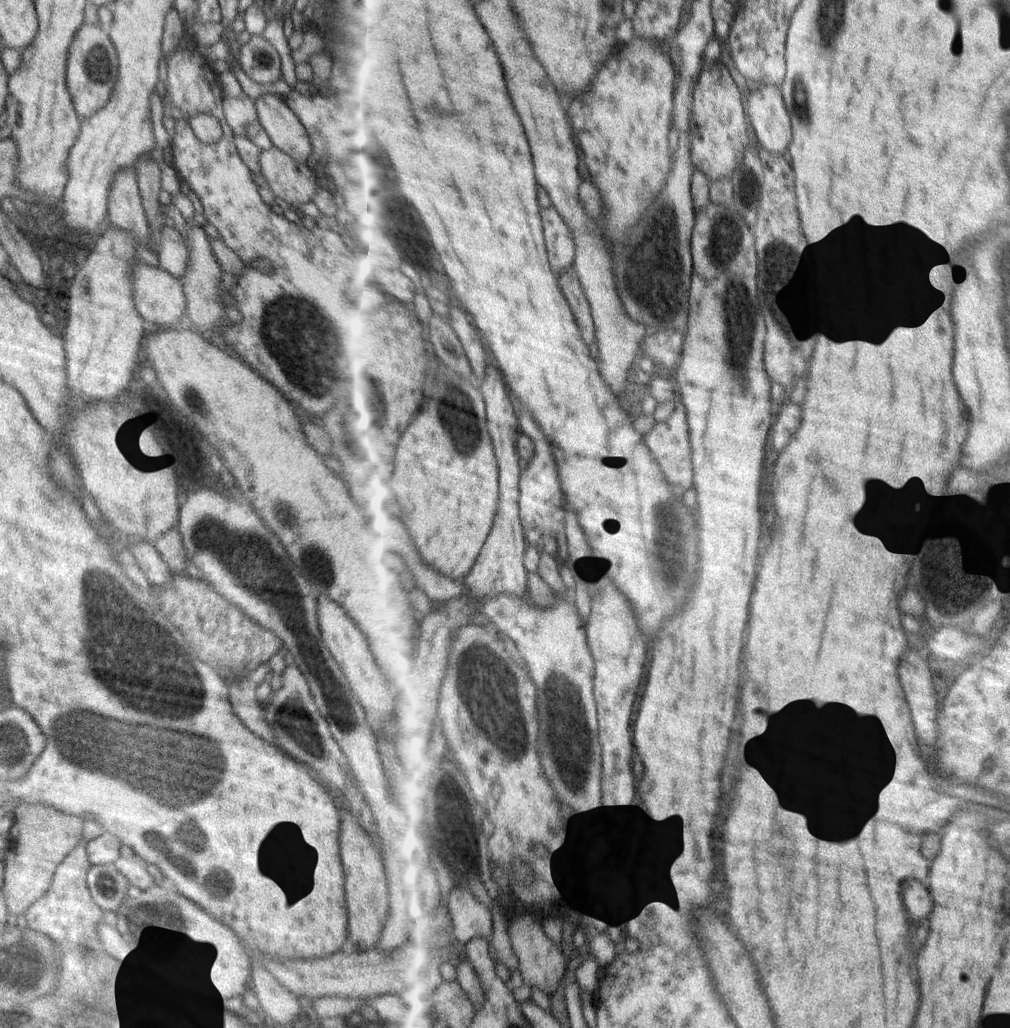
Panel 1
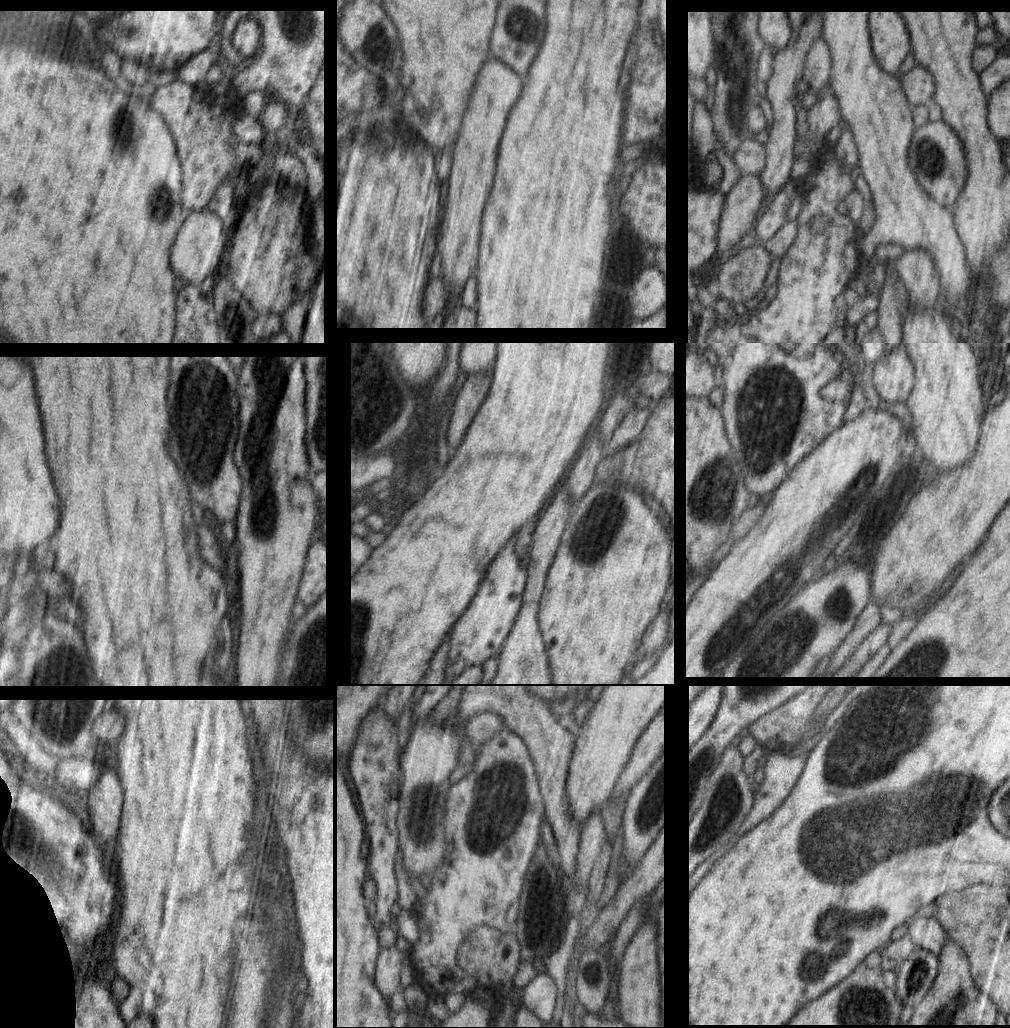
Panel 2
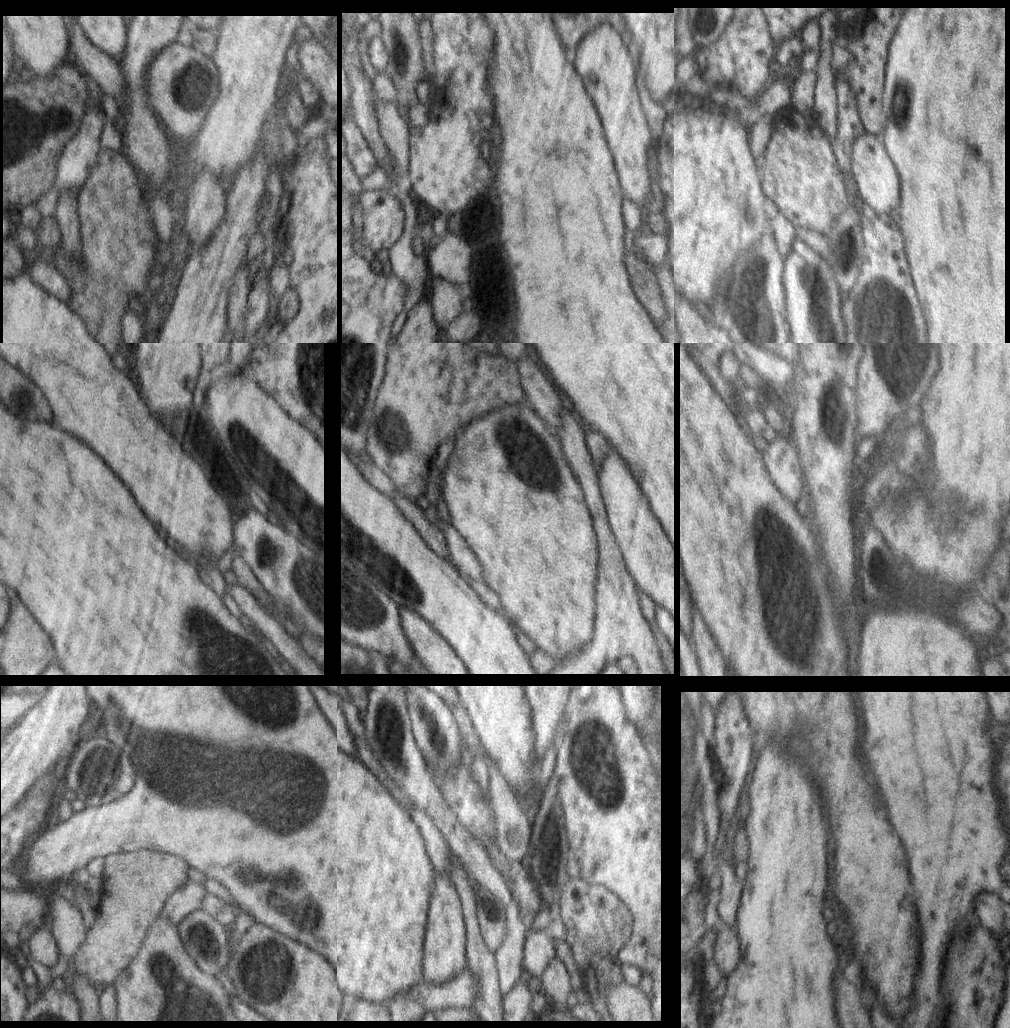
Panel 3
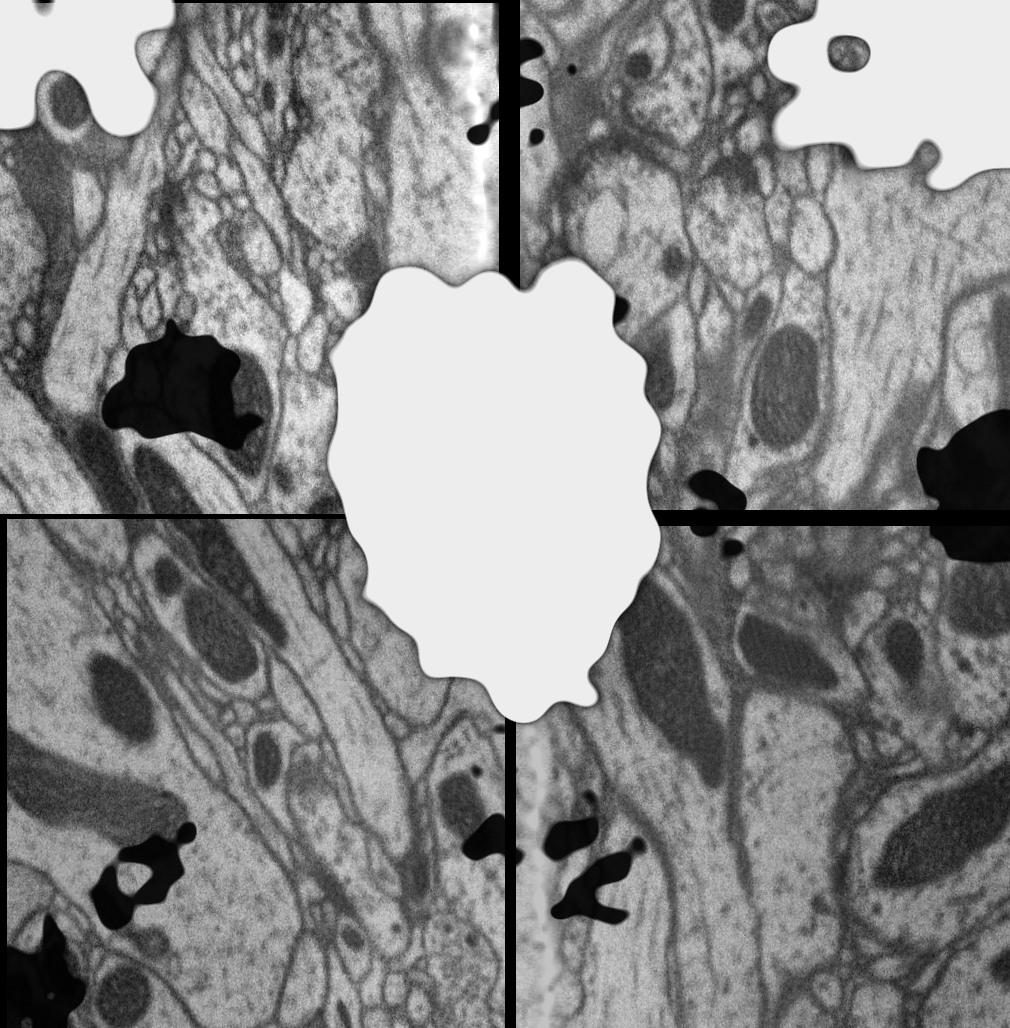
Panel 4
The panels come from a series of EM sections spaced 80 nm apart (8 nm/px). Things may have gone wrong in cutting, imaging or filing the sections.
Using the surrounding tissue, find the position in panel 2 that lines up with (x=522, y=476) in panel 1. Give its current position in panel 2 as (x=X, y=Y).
(x=517, y=578)

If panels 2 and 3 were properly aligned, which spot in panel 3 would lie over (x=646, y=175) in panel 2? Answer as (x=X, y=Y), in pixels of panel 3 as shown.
(x=460, y=136)

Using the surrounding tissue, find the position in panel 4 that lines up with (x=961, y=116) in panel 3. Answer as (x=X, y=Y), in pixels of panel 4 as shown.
(x=907, y=175)

